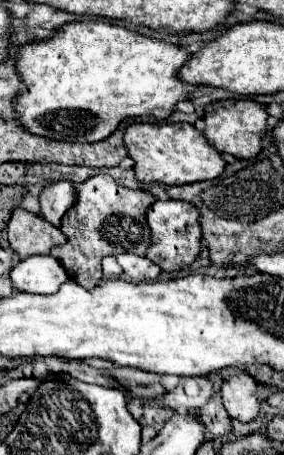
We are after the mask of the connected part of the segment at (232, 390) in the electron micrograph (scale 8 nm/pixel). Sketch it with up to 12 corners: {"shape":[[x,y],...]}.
{"shape":[[248,373],[224,381],[220,393],[232,419],[258,417],[260,385]]}

